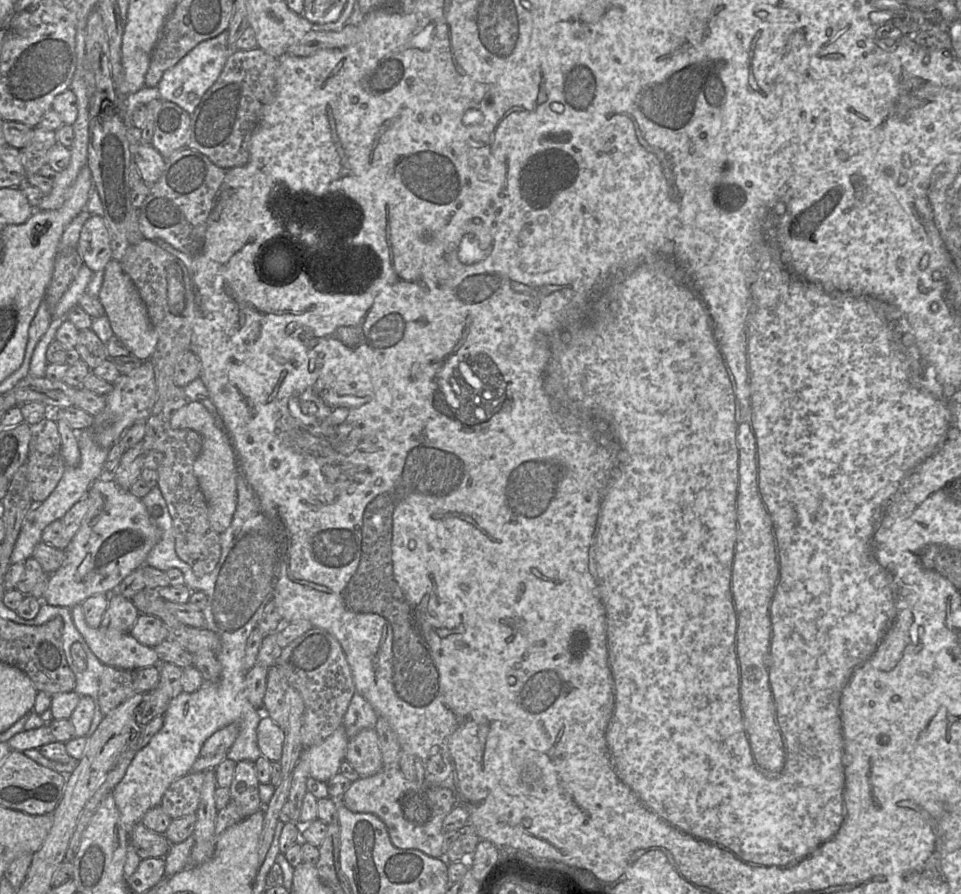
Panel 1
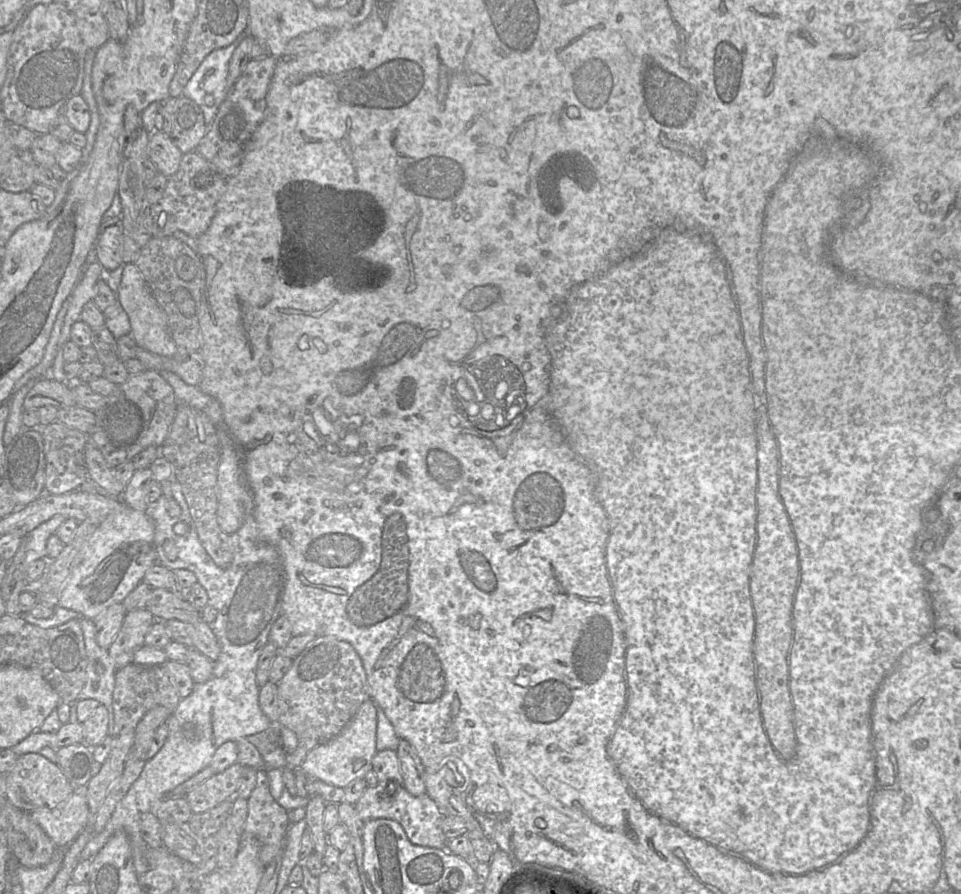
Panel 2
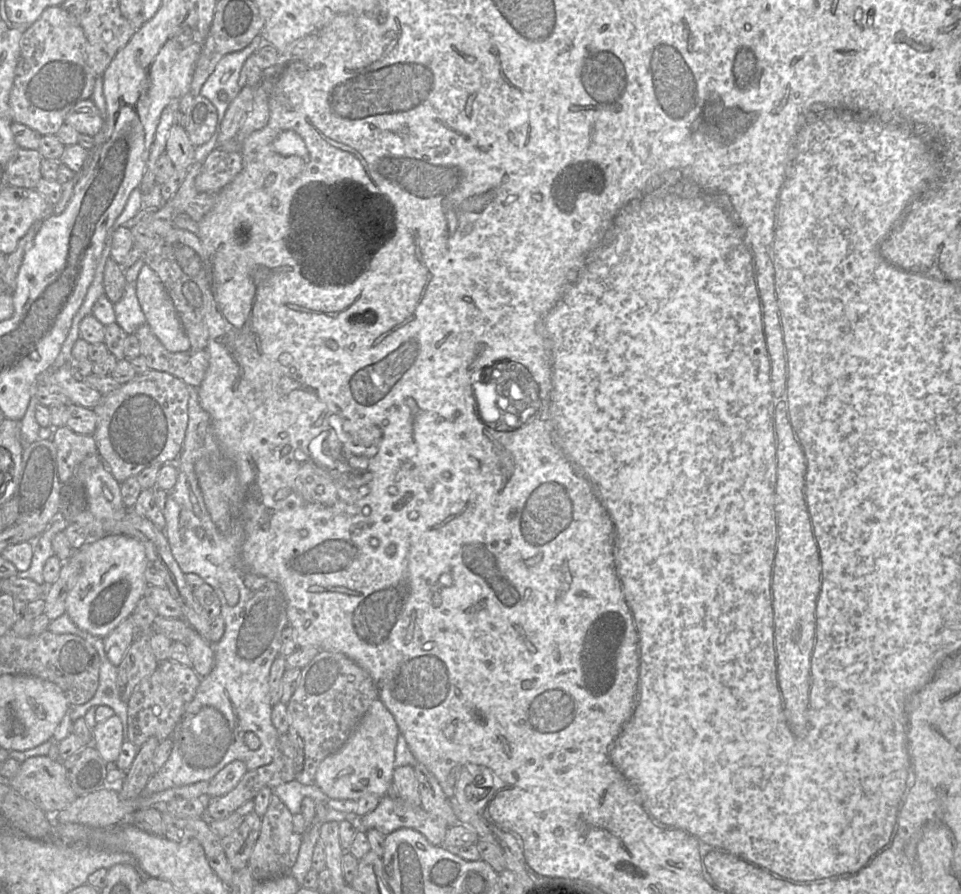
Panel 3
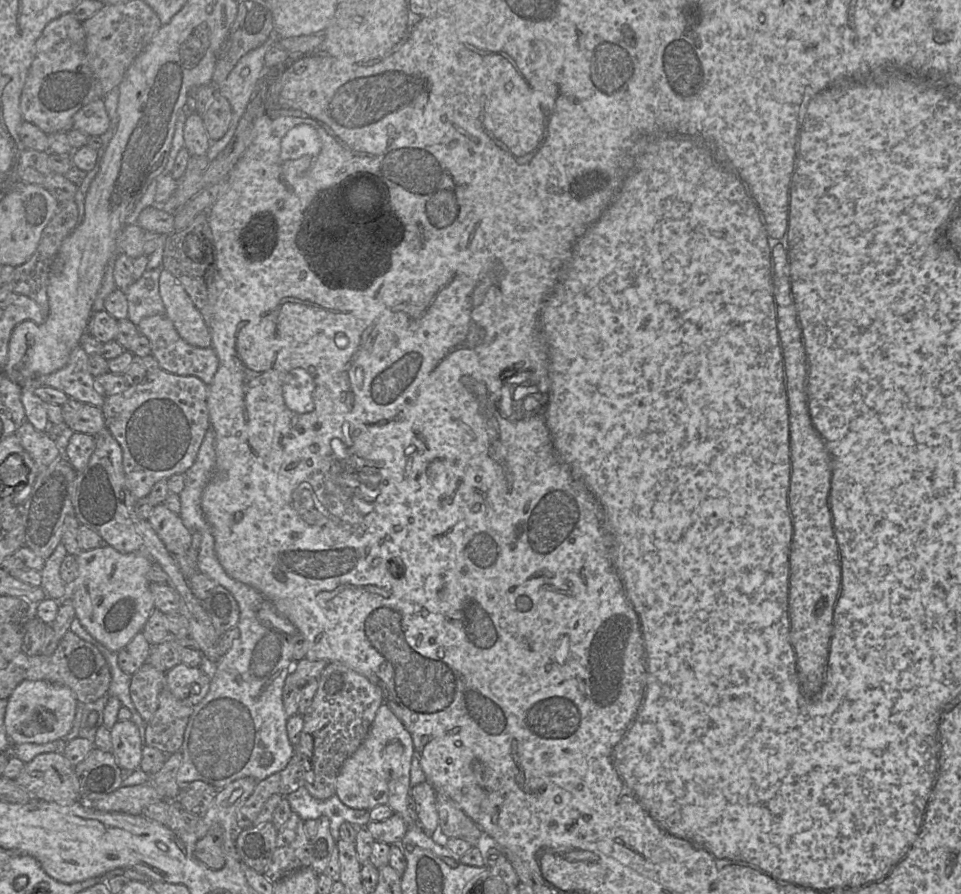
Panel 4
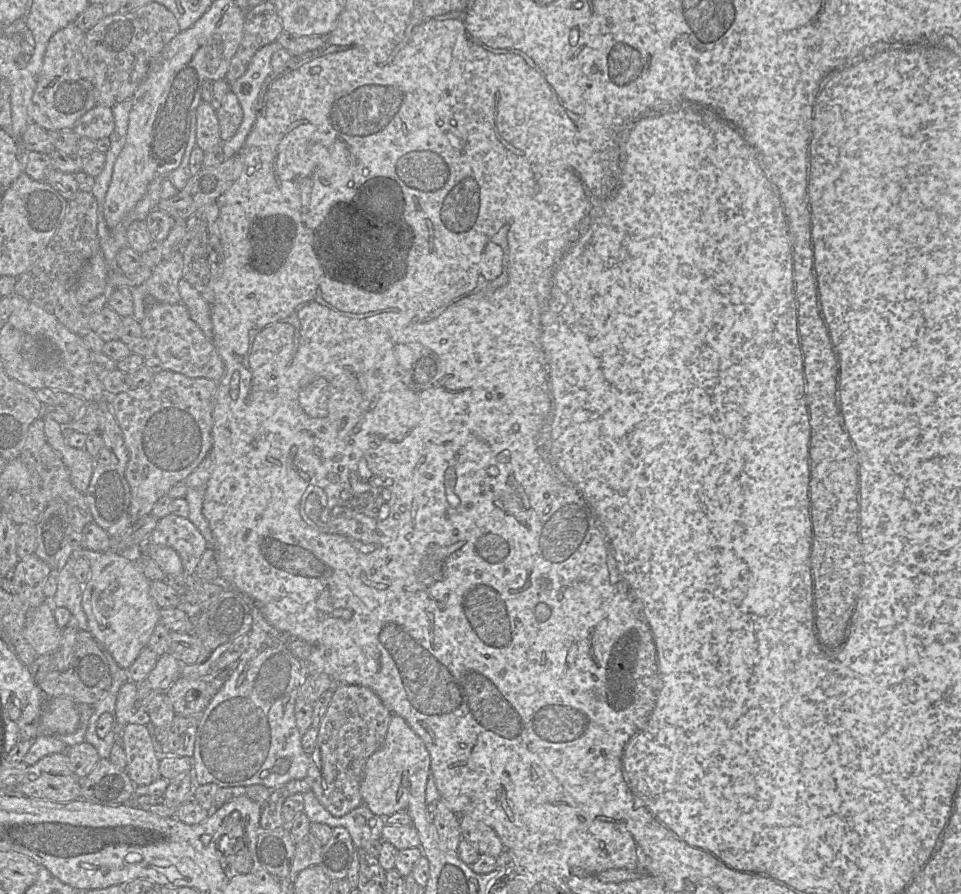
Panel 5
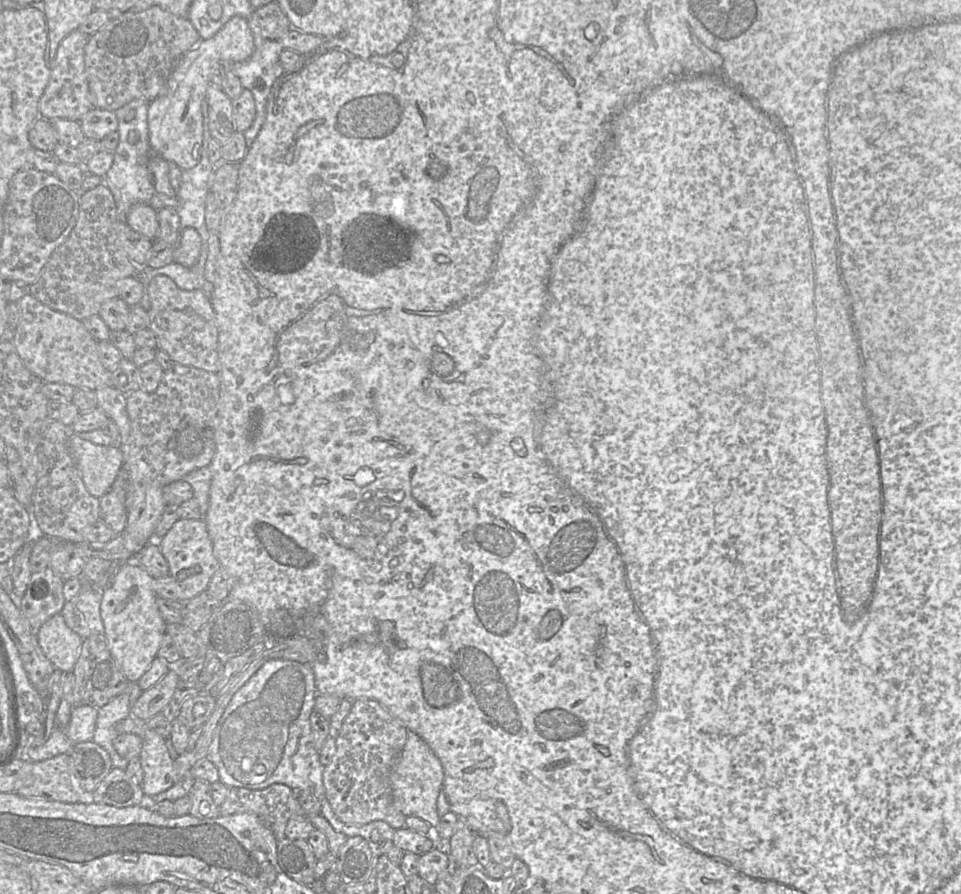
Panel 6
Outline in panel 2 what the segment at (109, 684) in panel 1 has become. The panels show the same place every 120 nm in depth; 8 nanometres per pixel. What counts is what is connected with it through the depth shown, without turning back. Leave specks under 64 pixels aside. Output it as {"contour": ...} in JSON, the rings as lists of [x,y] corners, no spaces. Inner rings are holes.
{"contour":[[[129,664],[115,672],[113,691],[113,722],[109,724],[110,736],[135,731],[139,721],[151,709],[164,706],[172,712],[176,709],[181,697],[171,682],[171,677],[163,665]]]}

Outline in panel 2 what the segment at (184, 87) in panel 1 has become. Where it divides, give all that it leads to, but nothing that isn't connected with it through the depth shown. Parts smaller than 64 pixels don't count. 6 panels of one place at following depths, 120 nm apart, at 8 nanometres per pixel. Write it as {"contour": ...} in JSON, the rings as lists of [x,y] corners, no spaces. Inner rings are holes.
{"contour":[[[237,42],[208,54],[184,88],[183,96],[191,97],[199,106],[217,107],[229,92],[229,62]]]}

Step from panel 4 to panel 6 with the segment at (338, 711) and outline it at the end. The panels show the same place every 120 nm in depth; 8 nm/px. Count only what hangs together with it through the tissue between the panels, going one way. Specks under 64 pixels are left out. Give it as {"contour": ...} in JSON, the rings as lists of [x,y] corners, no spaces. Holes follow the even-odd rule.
{"contour":[[[361,697],[351,702],[350,712],[335,738],[335,753],[323,767],[325,797],[336,816],[346,824],[383,821],[394,830],[404,828],[407,816],[394,805],[390,772],[406,743],[409,730],[375,699]]]}

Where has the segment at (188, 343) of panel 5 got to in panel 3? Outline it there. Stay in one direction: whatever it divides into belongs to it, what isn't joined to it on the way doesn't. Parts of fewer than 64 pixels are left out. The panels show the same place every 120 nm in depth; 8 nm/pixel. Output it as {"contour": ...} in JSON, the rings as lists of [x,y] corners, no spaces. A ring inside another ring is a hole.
{"contour":[[[147,323],[140,326],[135,335],[140,342],[141,356],[151,370],[169,373],[189,386],[200,387],[209,367],[206,350],[170,352]]]}

